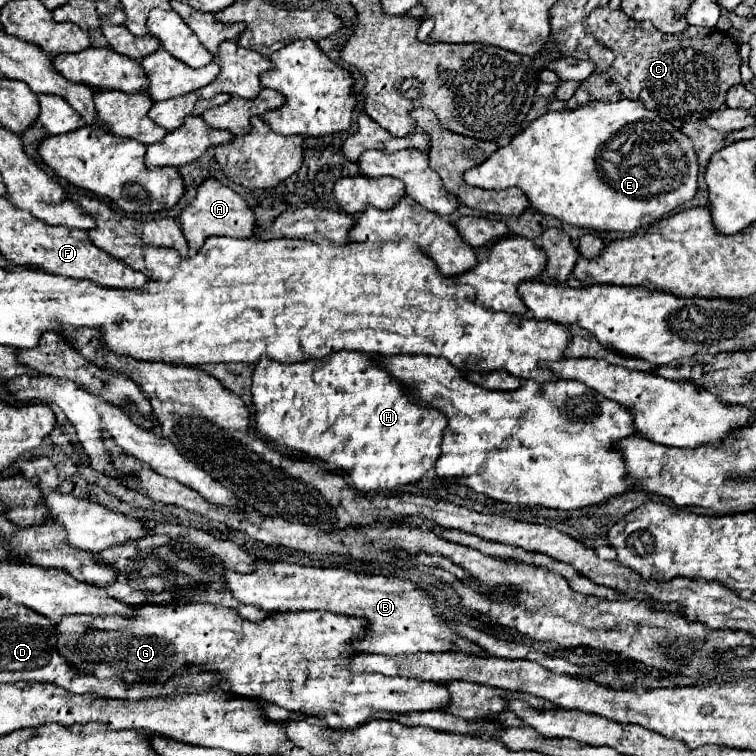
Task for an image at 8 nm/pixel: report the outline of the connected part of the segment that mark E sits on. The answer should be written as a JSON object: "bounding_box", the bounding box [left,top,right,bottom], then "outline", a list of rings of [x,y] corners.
{"bounding_box":[464,101,698,233],"outline":[[[592,101],[532,121],[506,147],[468,169],[464,181],[482,189],[518,187],[530,207],[592,231],[634,233],[670,215],[698,189],[692,141],[642,103]]]}

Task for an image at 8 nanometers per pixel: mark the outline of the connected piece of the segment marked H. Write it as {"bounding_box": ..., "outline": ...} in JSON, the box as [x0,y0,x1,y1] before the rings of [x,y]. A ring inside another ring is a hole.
{"bounding_box":[252,351,446,493],"outline":[[[336,351],[324,359],[302,363],[278,363],[268,357],[260,359],[252,373],[252,403],[256,409],[254,429],[278,447],[296,449],[328,465],[334,463],[336,469],[350,477],[352,487],[360,493],[396,491],[396,487],[420,481],[440,455],[446,417],[436,409],[422,409],[410,403],[402,385],[372,361],[372,355],[368,357],[368,353],[358,351]]]}

